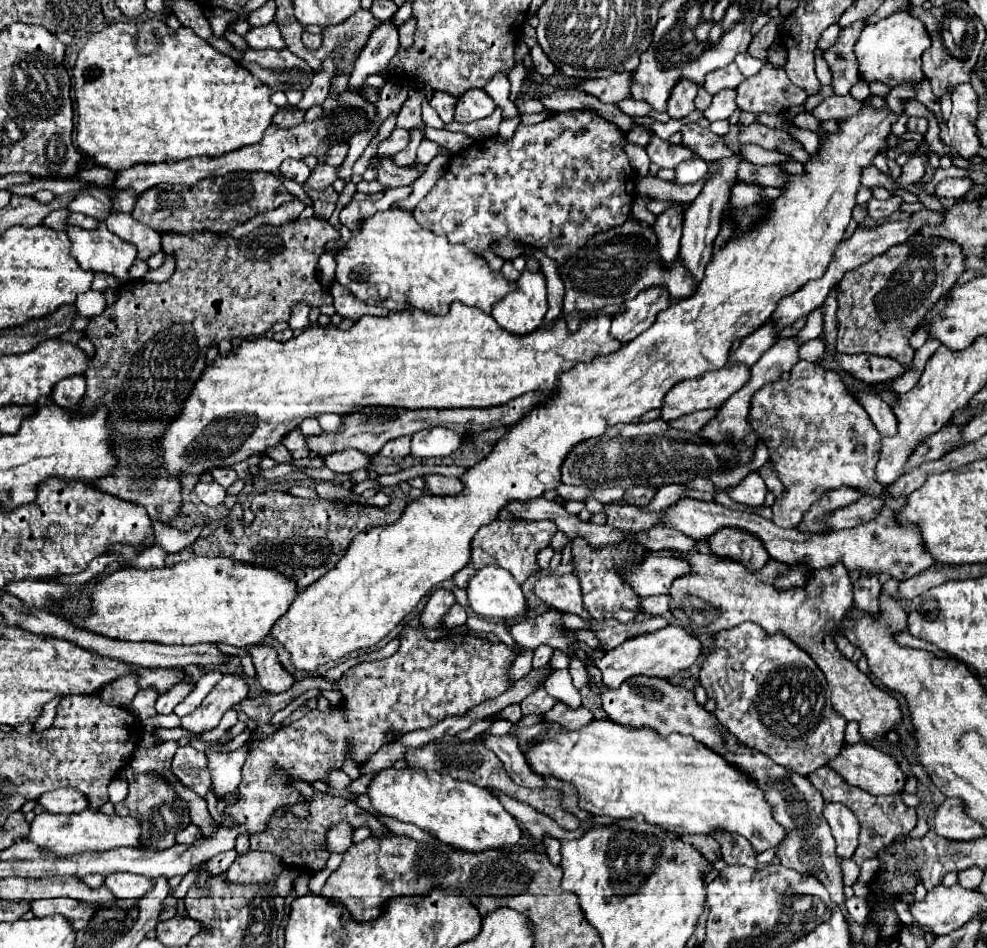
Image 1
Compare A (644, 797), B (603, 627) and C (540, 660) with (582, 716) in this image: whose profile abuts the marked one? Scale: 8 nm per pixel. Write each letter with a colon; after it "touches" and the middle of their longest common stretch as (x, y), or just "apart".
A: touches (566, 728)
B: apart
C: apart

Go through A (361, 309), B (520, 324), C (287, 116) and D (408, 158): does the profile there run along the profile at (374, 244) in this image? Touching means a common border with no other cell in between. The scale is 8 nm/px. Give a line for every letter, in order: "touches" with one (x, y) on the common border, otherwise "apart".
A: touches (361, 300)
B: touches (503, 297)
C: apart
D: apart

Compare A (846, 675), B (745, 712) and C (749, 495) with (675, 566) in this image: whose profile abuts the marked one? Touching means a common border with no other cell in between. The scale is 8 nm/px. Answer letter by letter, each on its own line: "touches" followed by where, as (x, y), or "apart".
A: touches (682, 574)
B: apart
C: apart

